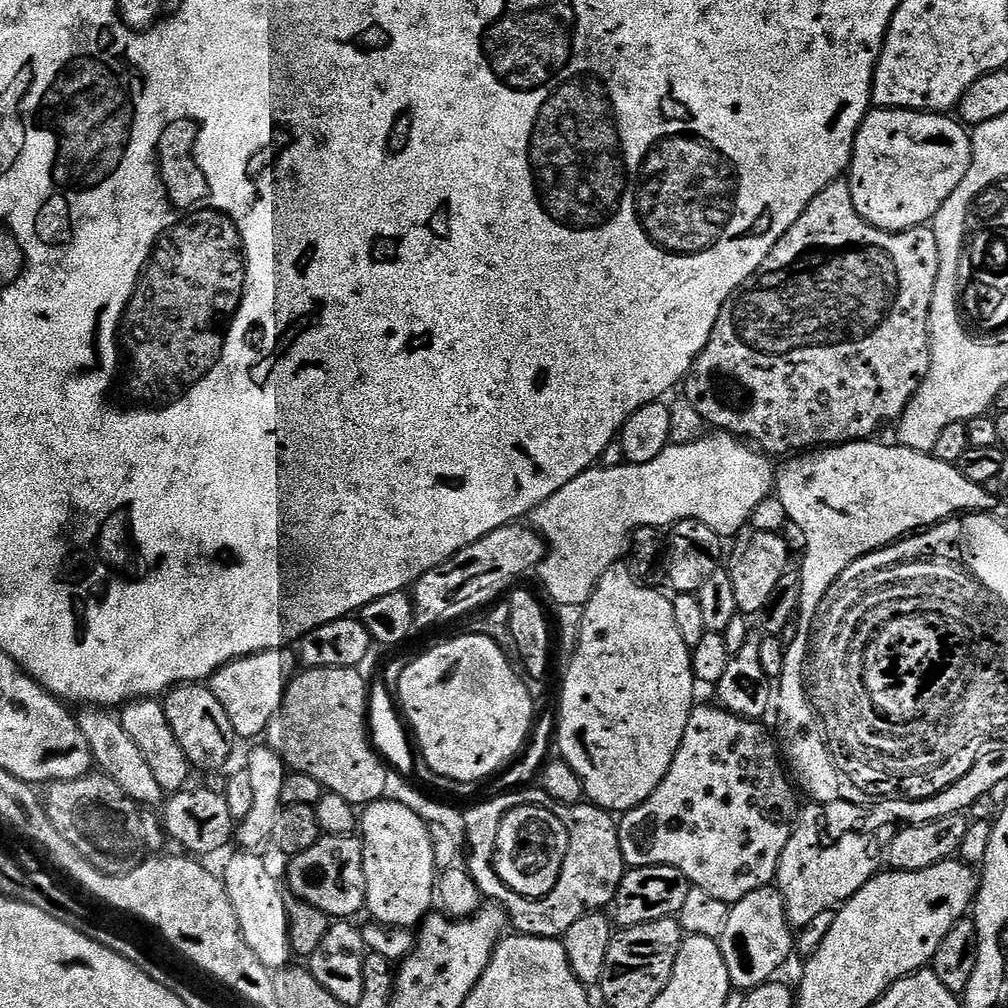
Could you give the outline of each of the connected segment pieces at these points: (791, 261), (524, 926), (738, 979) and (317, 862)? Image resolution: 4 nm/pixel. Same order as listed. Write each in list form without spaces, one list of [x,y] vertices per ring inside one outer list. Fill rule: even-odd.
[[[844,178],[836,180],[826,186],[826,190],[822,190],[814,202],[810,202],[798,222],[794,222],[794,226],[790,226],[786,235],[776,243],[776,248],[766,258],[751,283],[729,303],[726,311],[718,318],[712,331],[712,341],[704,347],[703,354],[696,359],[696,366],[690,373],[691,399],[696,409],[713,429],[741,437],[772,458],[788,458],[821,446],[851,444],[853,440],[875,437],[875,432],[883,424],[891,425],[899,421],[928,376],[932,365],[932,335],[928,332],[928,323],[939,273],[938,238],[931,227],[921,226],[905,232],[887,232],[875,228],[857,210],[851,183]]]
[[[591,802],[569,804],[562,817],[571,829],[571,844],[566,854],[563,876],[544,899],[530,900],[509,893],[508,899],[500,898],[499,905],[508,914],[511,927],[522,936],[545,936],[551,940],[563,937],[564,933],[589,912],[607,909],[615,901],[622,886],[626,871],[624,854],[620,845],[618,820],[605,808]]]
[[[779,887],[759,888],[728,909],[726,930],[718,943],[730,970],[733,989],[751,990],[768,983],[792,956],[794,929],[788,921],[788,910]]]
[[[321,835],[319,842],[310,850],[295,853],[288,864],[286,884],[296,898],[322,910],[329,918],[356,918],[365,911],[368,902],[366,884],[366,858],[364,841],[359,835]]]

